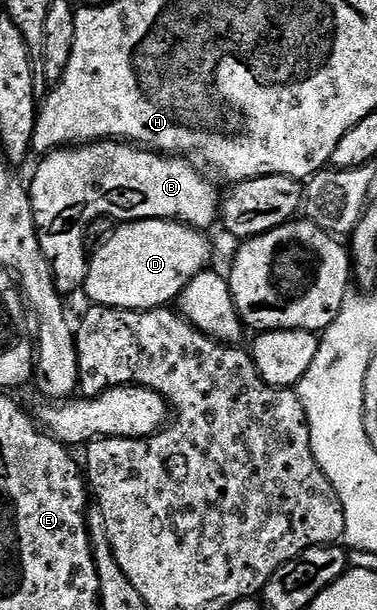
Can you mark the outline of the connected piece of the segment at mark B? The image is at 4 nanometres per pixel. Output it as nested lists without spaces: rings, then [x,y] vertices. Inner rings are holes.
[[[97,141],[61,147],[41,159],[44,160],[32,175],[28,196],[32,198],[32,212],[42,253],[50,261],[56,288],[62,293],[79,292],[83,288],[90,258],[90,252],[84,245],[84,235],[88,232],[88,226],[103,215],[109,215],[120,223],[137,223],[140,219],[171,219],[197,229],[217,226],[220,218],[222,195],[216,192],[217,184],[183,157],[162,155],[123,141]]]

